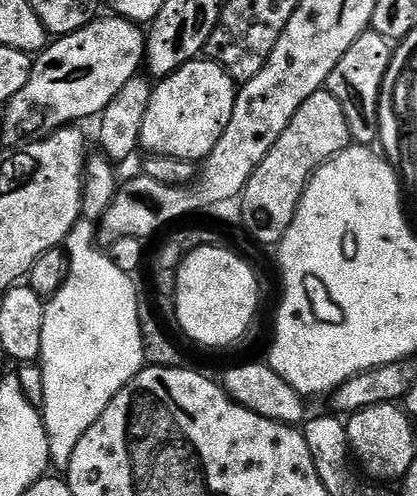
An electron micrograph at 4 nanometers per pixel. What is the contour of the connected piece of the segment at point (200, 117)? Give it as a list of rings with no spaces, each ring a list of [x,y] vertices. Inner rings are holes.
[[[193,60],[155,83],[152,103],[140,133],[140,150],[187,162],[203,163],[222,140],[238,93],[237,82],[211,60]]]

